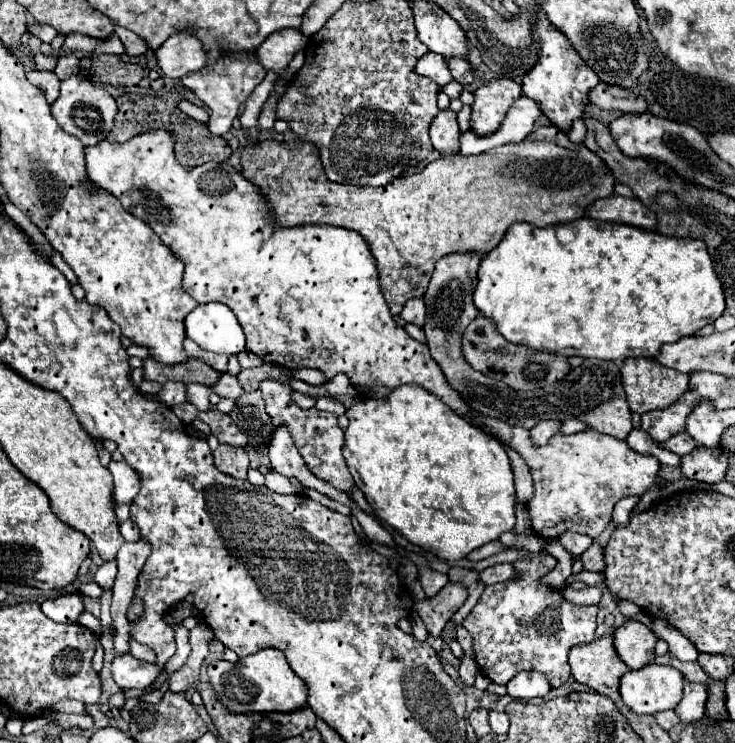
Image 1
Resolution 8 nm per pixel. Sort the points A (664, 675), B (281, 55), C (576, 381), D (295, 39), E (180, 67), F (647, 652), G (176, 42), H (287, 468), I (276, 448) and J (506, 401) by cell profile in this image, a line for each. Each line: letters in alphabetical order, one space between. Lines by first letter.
A
B D
C J
E G
F
H I

